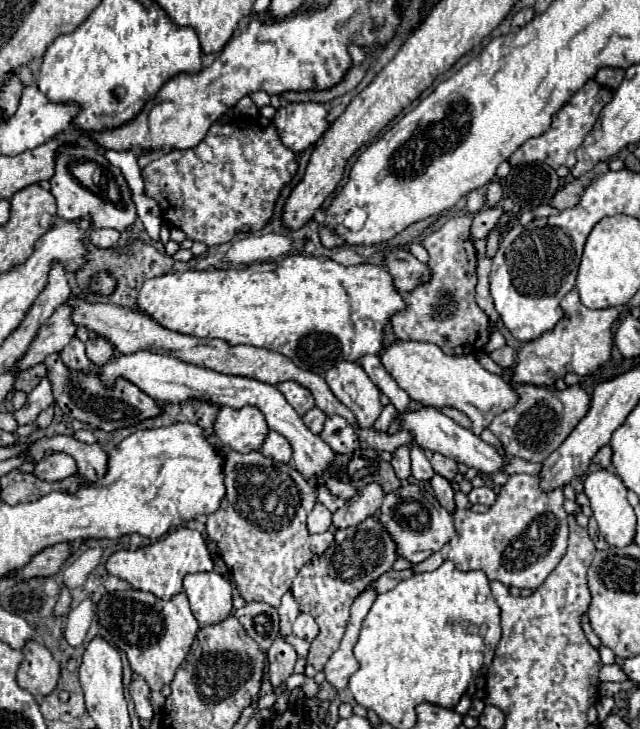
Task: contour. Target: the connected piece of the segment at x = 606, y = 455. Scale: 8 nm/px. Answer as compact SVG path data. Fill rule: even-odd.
M604 445L604 447L594 455L592 463L594 463L594 465L598 465L598 467L608 469L608 467L612 465L612 449L610 449L610 445Z

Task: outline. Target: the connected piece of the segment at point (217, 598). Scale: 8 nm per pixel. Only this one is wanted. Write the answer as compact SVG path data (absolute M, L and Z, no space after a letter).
M216 571L184 577L184 593L200 627L224 621L232 611L232 587Z

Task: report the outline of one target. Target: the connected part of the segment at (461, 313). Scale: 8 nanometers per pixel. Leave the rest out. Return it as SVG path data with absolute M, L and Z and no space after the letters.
M472 215L452 217L440 231L422 239L428 251L432 277L404 295L404 309L394 313L390 323L398 339L430 341L448 355L476 355L490 339L490 319L474 301L476 287L476 249L470 241Z

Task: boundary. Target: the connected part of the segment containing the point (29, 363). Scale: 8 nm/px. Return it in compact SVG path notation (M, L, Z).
M68 305L58 307L52 317L40 327L36 341L32 341L32 349L24 353L24 357L16 363L18 371L26 371L38 363L42 363L48 355L60 353L76 333L76 325L70 321L72 309Z

